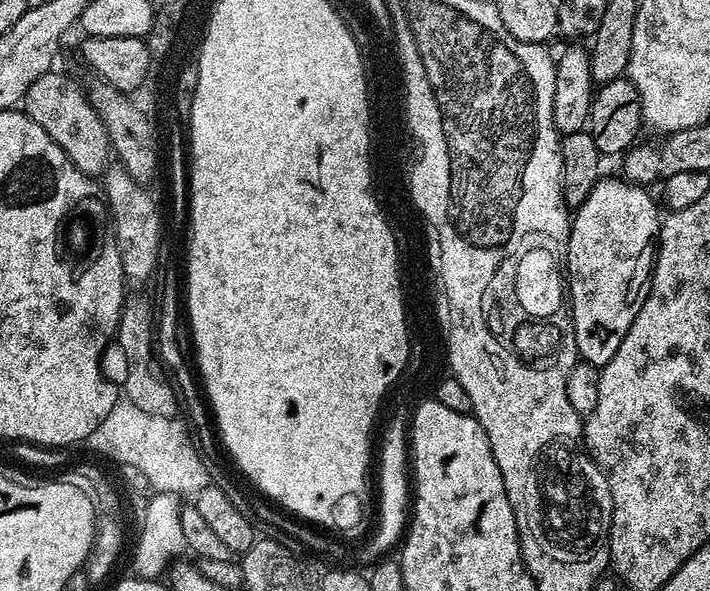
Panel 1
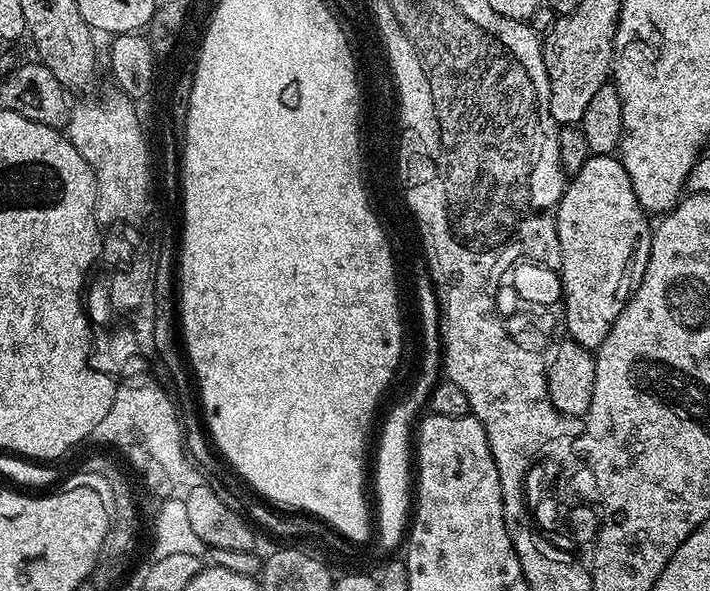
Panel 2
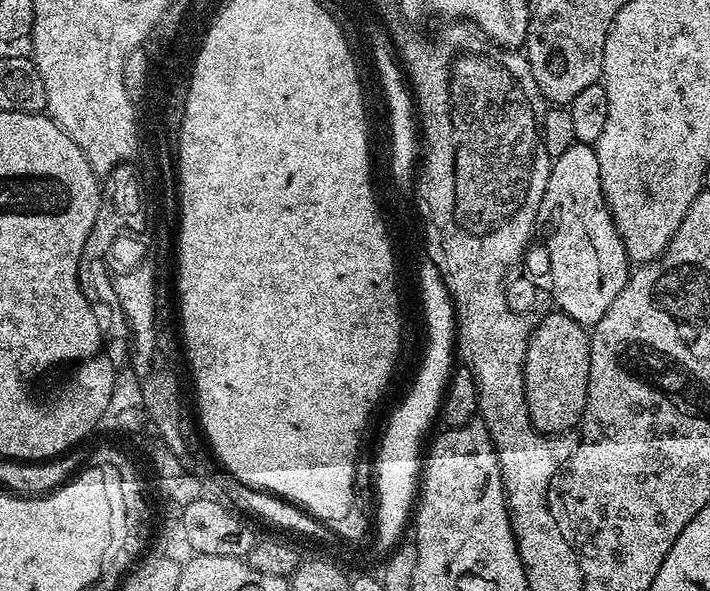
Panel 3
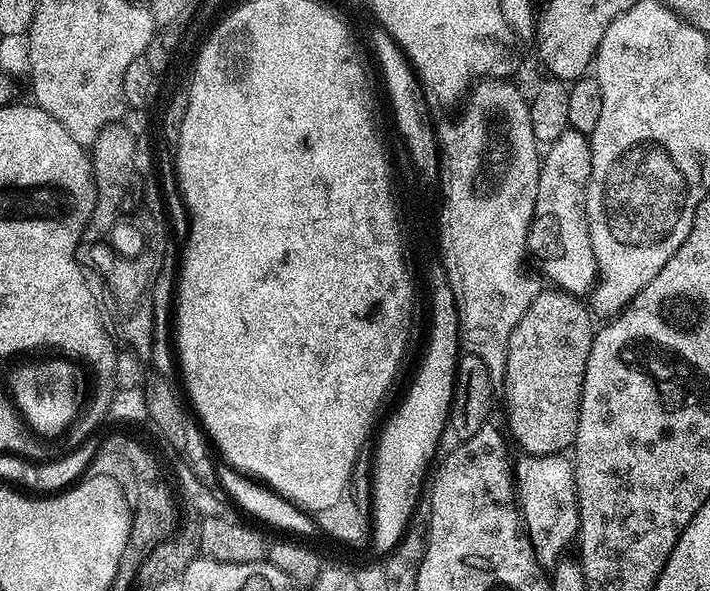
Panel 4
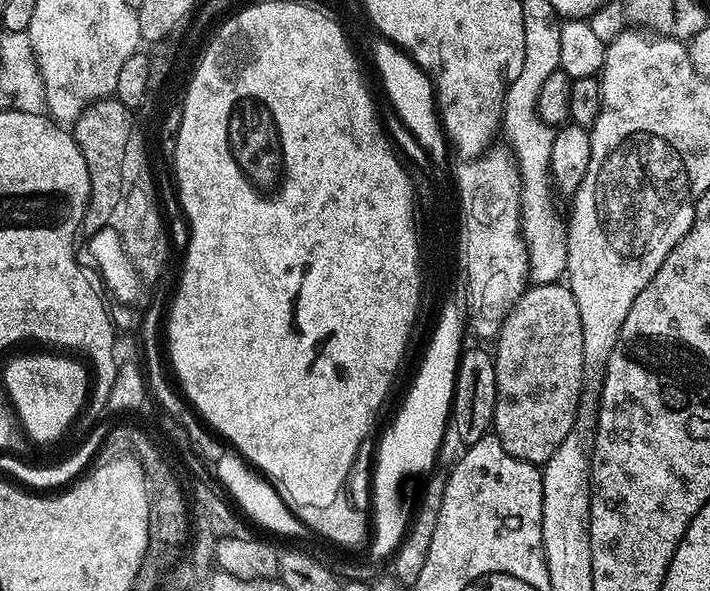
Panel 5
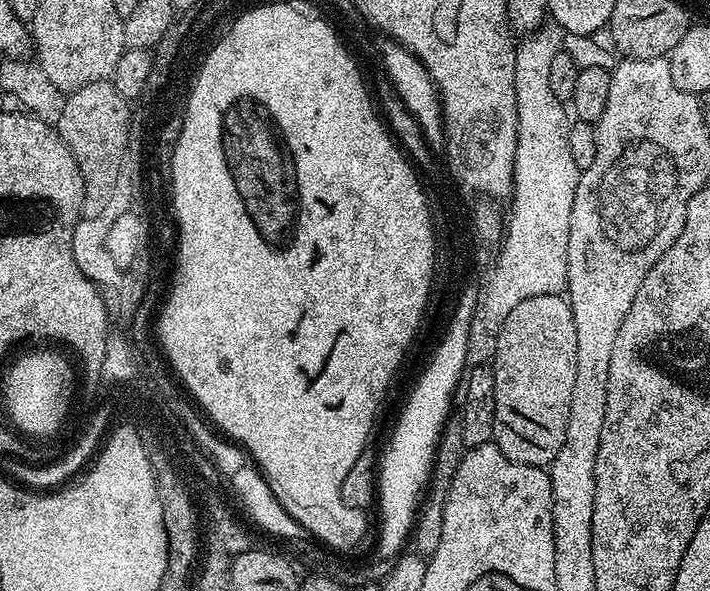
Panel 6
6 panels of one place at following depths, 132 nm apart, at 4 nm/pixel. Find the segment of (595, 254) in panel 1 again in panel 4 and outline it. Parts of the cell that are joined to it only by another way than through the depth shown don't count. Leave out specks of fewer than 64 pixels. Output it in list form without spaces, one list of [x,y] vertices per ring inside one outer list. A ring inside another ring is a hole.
[[[568,128],[553,144],[547,145],[540,162],[536,191],[535,219],[556,220],[556,249],[544,264],[544,272],[561,292],[580,298],[591,293],[598,279],[594,246],[590,246],[590,230],[586,214],[586,190],[592,165],[589,137]]]

